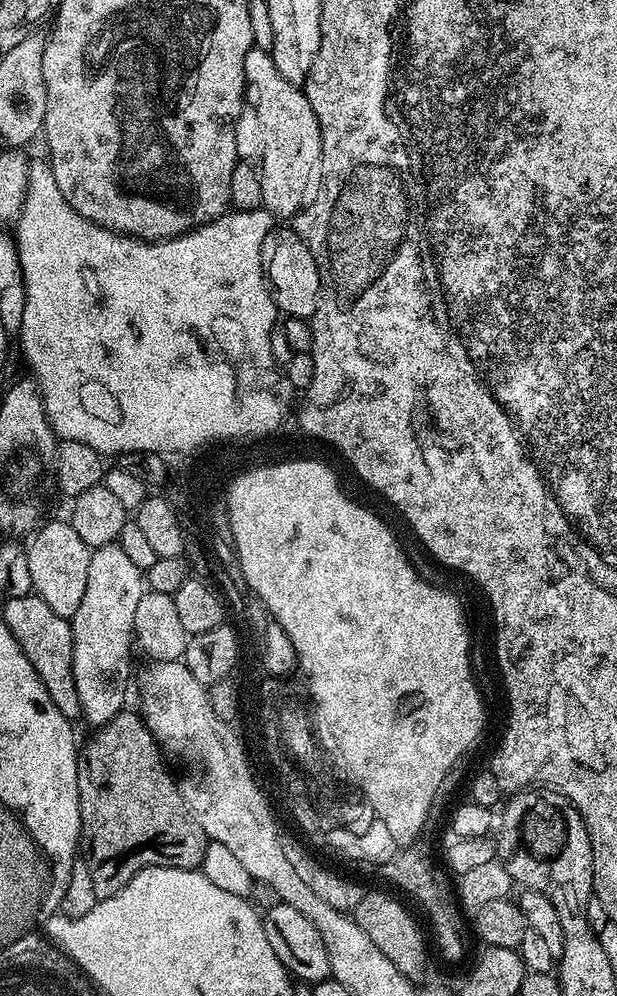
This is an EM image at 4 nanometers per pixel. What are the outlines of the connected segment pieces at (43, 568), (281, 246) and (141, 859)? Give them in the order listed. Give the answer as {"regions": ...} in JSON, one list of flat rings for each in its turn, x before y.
{"regions":[[[67,519,50,520,41,523,38,531,31,537,32,545,28,544,26,548,30,564,32,592,40,596,42,602,46,602,56,614,70,618,82,603,82,594,86,594,86,574,90,570,92,549,86,542,82,542,82,538,78,538,78,530,74,530,74,526]],[[276,226,270,234,266,234,262,242,262,262,277,309,284,316,313,316,320,304,320,266,314,254,310,254,304,239,297,234,295,227]],[[135,711,118,713,110,722,99,725,88,741,83,741,78,752,78,802,80,803,80,839,82,858,90,866,97,898,113,896,122,890,143,868,199,869,206,854,209,839,198,826,191,812,180,799,174,776,160,761,161,749,155,736,148,731,143,719]]]}

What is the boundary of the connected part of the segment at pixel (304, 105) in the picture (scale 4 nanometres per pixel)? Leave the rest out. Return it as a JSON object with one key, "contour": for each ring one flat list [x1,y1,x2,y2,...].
{"contour":[[254,46,244,63,244,105,236,123,236,155,258,170,263,207,273,217,295,217,320,189,322,138,318,118,303,87,286,82,274,66,271,51]]}

